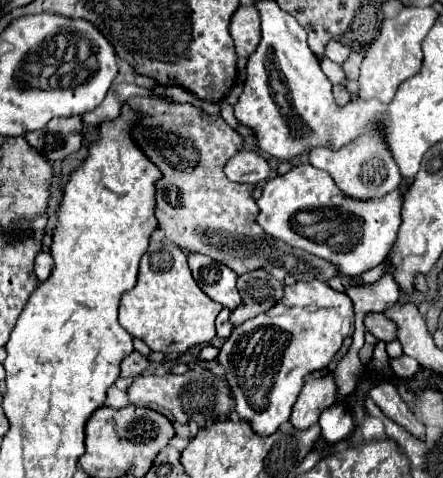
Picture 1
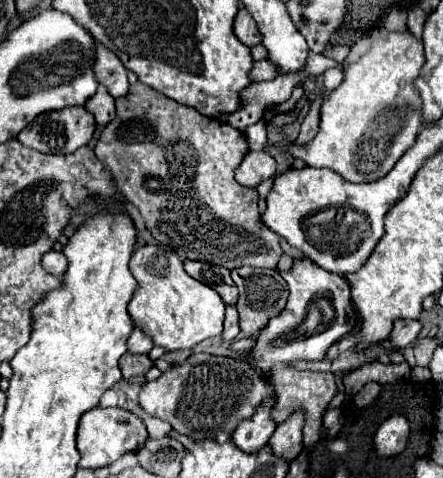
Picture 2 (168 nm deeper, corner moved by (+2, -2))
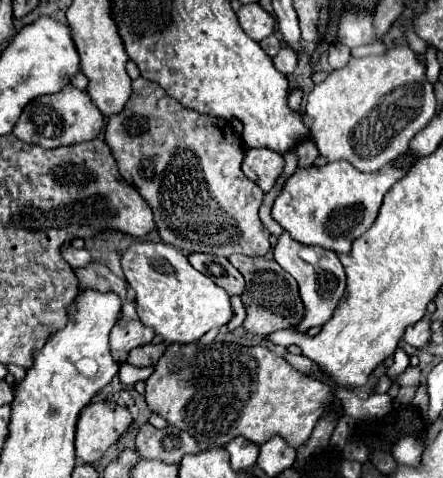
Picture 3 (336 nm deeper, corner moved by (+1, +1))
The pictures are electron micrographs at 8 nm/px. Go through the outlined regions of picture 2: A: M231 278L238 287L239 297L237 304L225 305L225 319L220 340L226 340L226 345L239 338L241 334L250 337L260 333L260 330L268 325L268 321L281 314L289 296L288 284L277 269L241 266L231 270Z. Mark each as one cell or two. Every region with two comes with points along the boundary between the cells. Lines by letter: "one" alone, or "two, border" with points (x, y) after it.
A: two, border (235, 304), (238, 319), (241, 333)

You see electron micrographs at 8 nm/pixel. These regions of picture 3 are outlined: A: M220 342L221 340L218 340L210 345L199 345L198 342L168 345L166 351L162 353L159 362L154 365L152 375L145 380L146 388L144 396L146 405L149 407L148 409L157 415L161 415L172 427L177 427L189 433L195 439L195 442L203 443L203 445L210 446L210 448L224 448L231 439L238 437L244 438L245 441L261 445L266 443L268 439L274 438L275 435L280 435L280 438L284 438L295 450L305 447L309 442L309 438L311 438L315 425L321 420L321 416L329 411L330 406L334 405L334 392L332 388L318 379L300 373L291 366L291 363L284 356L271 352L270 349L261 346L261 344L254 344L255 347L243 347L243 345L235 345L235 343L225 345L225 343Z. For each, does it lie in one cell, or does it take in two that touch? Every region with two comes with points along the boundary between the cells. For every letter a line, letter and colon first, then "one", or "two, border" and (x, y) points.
A: one

